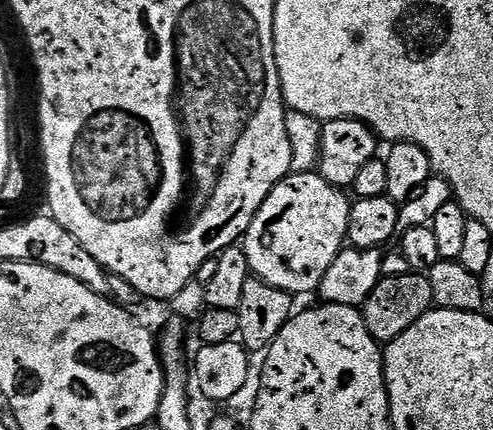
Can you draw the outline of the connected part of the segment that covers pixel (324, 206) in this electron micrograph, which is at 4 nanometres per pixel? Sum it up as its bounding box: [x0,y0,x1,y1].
[242,171,352,294]

